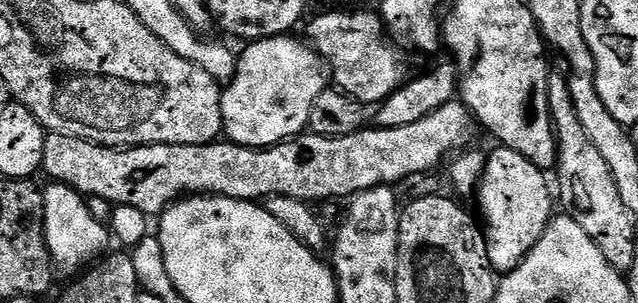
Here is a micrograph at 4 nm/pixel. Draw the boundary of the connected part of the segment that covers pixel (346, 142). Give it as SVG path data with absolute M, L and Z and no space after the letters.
M453 99L406 127L365 127L354 135L345 137L327 137L305 131L268 149L242 147L227 139L217 139L210 145L138 145L116 148L95 145L92 141L83 141L61 133L48 133L42 151L42 173L43 176L52 177L48 179L57 185L69 185L72 189L77 189L85 198L101 197L102 200L109 201L109 206L138 207L138 211L149 215L163 214L169 205L176 204L185 195L211 195L257 203L263 202L266 197L286 195L290 199L317 203L316 201L332 201L335 197L350 199L355 193L361 193L370 187L395 186L396 181L404 181L415 173L424 173L427 169L434 168L443 157L451 158L457 151L463 150L467 146L464 144L472 137L472 129L474 130L472 114L468 112L463 101Z

